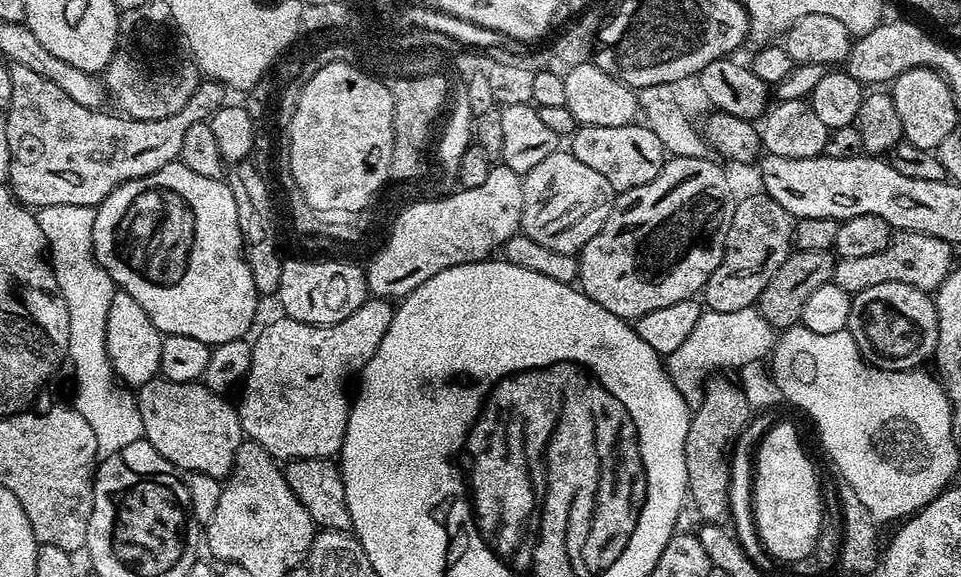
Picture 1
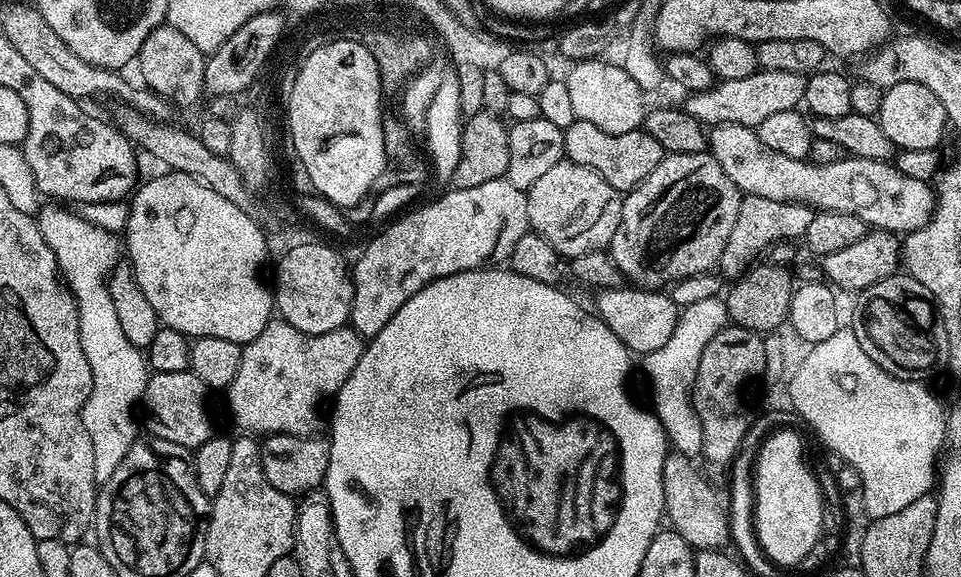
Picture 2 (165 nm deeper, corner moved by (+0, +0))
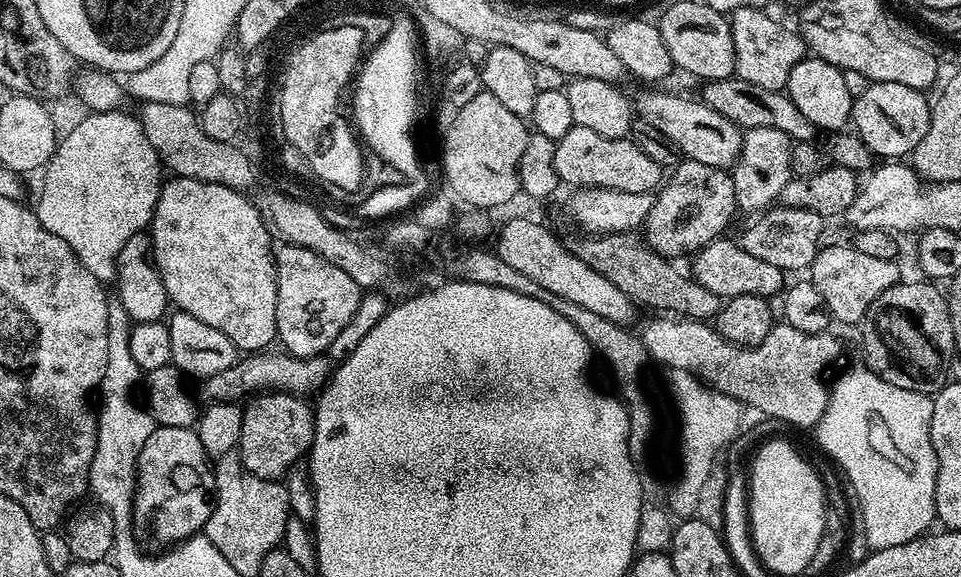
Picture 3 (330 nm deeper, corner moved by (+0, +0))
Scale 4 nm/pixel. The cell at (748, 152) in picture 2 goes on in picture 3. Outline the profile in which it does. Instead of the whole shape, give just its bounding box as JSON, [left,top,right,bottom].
[634,92,744,170]

